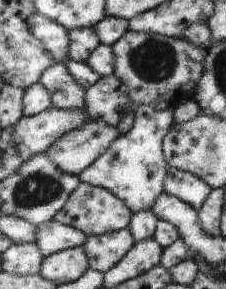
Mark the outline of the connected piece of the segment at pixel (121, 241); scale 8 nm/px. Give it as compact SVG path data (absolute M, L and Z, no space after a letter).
M127 229L88 236L85 246L91 268L106 273L133 248L135 243L131 232Z

